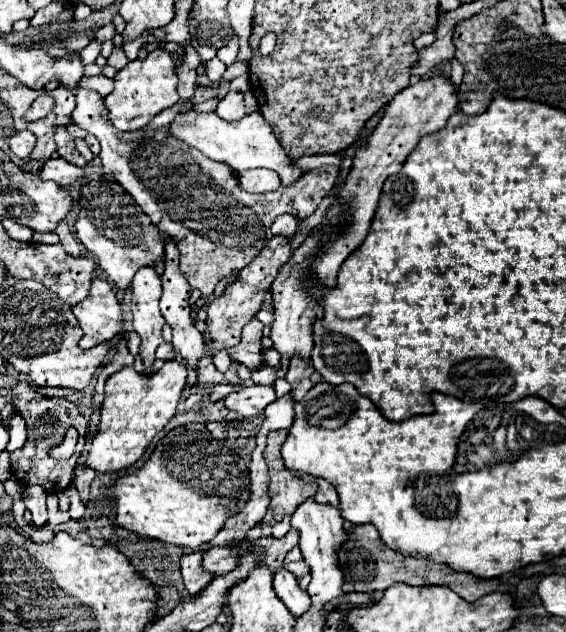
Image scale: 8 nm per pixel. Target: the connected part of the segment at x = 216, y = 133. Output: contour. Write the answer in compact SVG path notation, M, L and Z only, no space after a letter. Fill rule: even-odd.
M189 111L185 115L175 117L175 121L171 123L171 133L173 133L173 137L185 141L187 145L199 149L213 161L227 163L229 167L233 167L237 171L255 169L255 167L271 169L279 175L281 185L291 185L305 175L305 171L299 169L295 165L295 161L285 153L285 149L281 147L281 143L277 141L277 137L273 133L273 127L263 119L263 115L259 111L249 113L241 121L233 121L233 123L223 121L221 117L217 117L217 113L199 115L195 111Z

